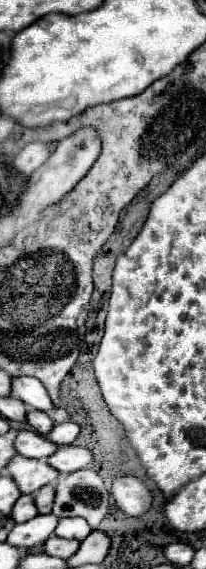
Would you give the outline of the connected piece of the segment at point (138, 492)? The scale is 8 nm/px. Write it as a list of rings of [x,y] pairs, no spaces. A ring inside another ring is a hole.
[[[124,476],[114,480],[110,494],[114,496],[118,508],[132,518],[140,518],[152,508],[152,492],[136,476]]]

